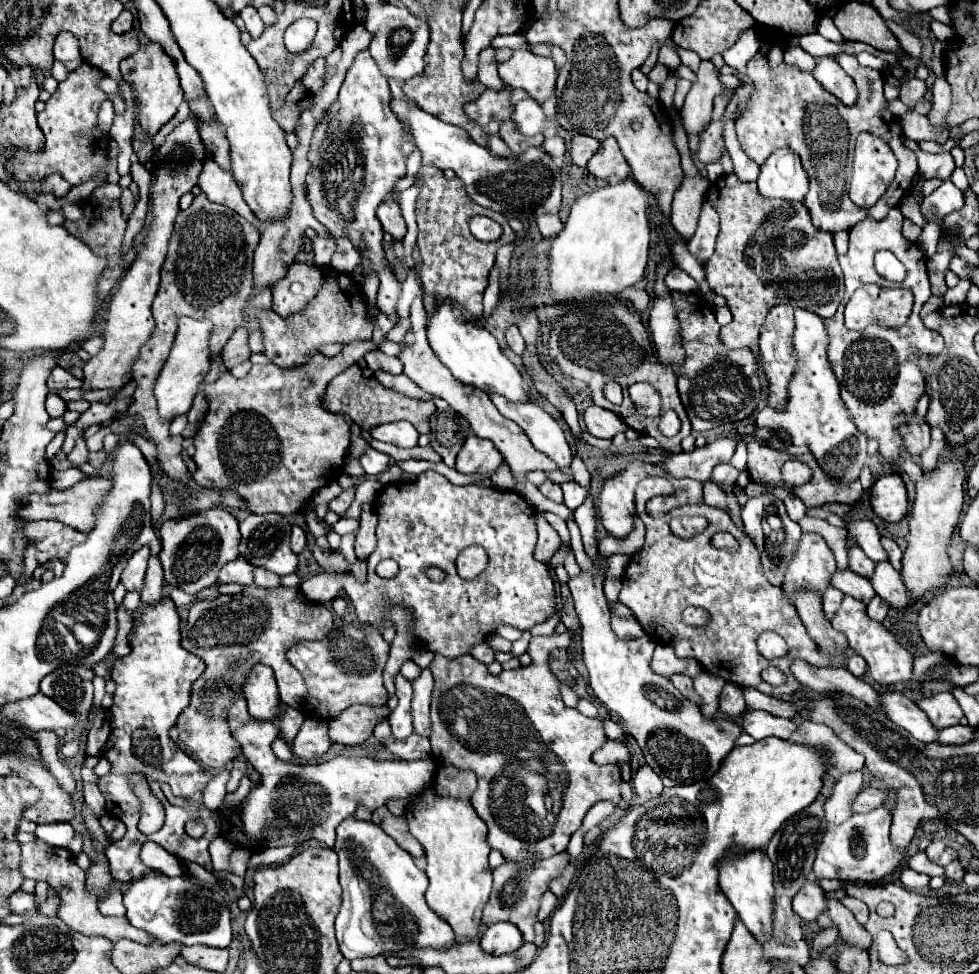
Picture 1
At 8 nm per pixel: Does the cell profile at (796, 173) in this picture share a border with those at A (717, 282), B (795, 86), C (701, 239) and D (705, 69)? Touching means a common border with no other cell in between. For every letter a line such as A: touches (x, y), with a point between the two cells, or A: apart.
A: touches (775, 197)
B: touches (799, 160)
C: apart
D: apart

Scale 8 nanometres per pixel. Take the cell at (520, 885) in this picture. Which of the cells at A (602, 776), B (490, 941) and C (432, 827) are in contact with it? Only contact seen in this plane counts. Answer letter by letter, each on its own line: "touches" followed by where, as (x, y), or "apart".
A: touches (535, 859)
B: touches (510, 923)
C: touches (488, 898)

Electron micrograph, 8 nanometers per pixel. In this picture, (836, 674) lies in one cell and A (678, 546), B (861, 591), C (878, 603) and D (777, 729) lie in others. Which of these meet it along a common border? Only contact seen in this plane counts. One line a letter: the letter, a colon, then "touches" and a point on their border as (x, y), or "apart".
A: touches (808, 663)
B: apart
C: apart
D: apart

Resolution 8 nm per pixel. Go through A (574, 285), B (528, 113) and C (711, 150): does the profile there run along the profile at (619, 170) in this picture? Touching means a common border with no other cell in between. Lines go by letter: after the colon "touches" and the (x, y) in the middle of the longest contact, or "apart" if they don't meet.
A: touches (622, 178)
B: apart
C: apart

